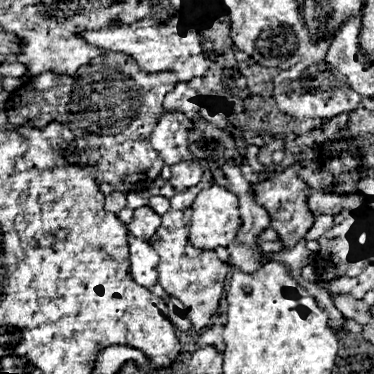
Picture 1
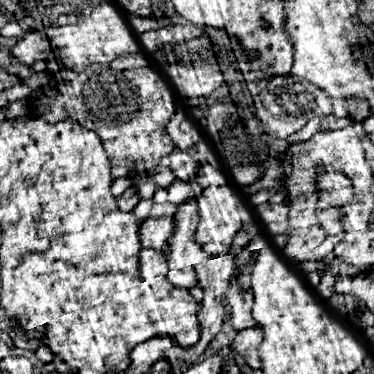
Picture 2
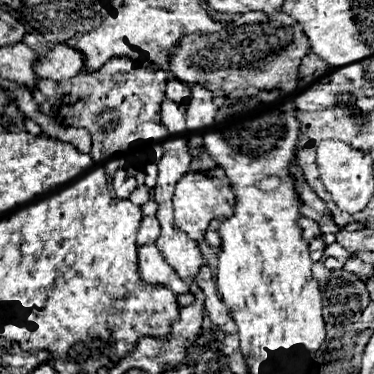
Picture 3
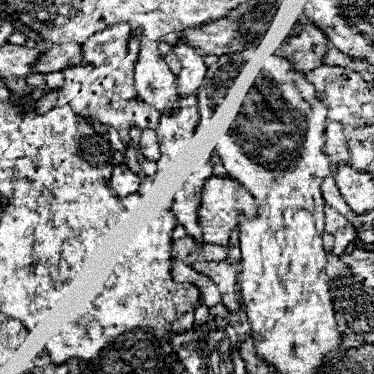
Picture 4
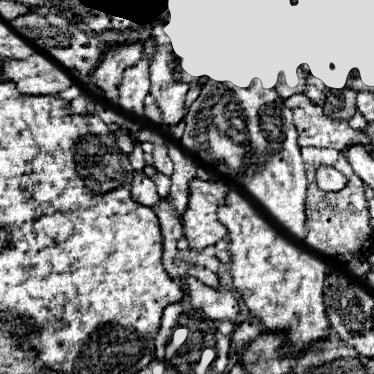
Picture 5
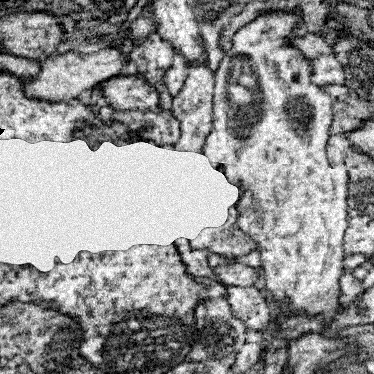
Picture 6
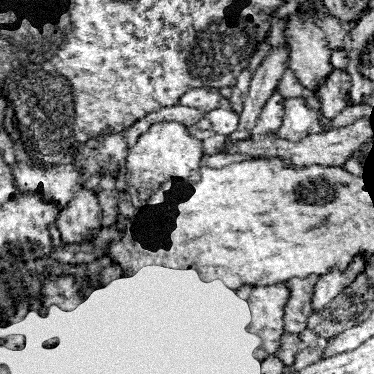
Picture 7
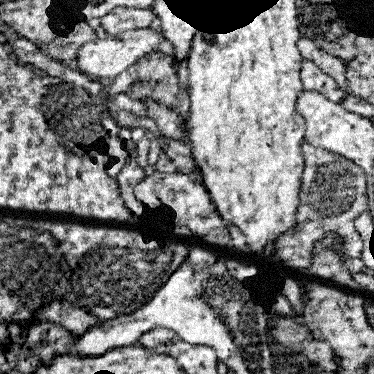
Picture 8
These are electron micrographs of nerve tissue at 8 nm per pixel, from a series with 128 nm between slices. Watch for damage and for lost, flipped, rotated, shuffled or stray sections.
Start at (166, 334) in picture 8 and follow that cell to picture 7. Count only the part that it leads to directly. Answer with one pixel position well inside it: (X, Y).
(1, 141)

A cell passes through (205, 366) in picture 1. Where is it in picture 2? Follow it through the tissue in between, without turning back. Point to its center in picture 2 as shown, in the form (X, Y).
(247, 342)

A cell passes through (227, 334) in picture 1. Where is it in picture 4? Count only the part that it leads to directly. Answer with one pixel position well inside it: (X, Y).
(284, 257)

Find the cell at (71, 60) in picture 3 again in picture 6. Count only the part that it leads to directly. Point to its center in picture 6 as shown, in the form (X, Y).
(124, 93)

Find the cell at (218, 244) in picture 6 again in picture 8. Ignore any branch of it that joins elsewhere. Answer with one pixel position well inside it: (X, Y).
(186, 204)

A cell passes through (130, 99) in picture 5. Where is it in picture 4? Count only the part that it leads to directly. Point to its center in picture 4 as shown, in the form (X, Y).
(156, 84)

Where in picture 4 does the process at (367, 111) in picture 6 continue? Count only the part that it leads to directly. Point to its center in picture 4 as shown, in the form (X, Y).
(372, 118)

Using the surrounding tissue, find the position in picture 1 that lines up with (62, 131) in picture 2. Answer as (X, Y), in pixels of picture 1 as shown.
(51, 133)

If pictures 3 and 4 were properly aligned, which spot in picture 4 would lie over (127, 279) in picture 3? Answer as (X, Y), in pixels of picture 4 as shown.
(156, 290)

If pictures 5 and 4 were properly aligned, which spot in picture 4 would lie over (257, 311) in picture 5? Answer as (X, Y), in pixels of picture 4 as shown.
(262, 303)

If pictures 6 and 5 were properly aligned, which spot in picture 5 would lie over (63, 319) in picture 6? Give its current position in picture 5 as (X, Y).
(34, 314)

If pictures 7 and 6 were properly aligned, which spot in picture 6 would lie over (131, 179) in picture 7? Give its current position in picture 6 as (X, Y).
(233, 249)

